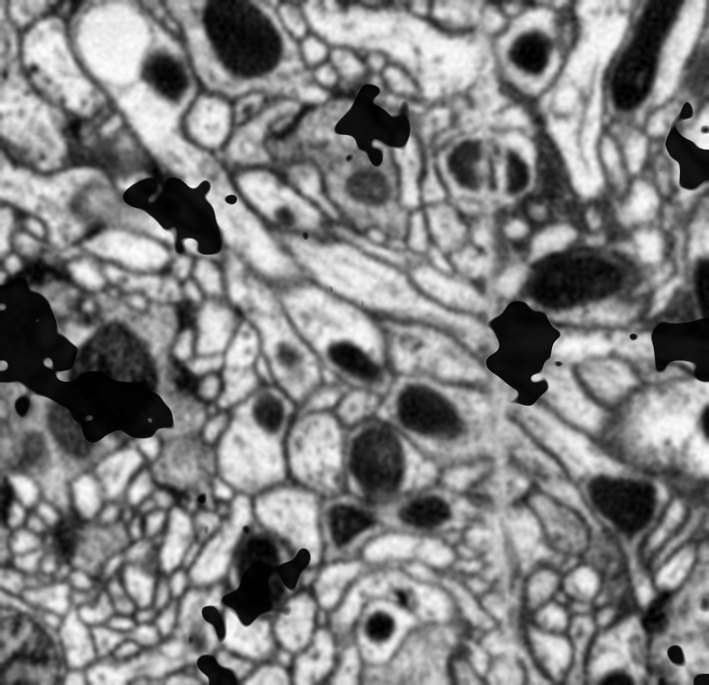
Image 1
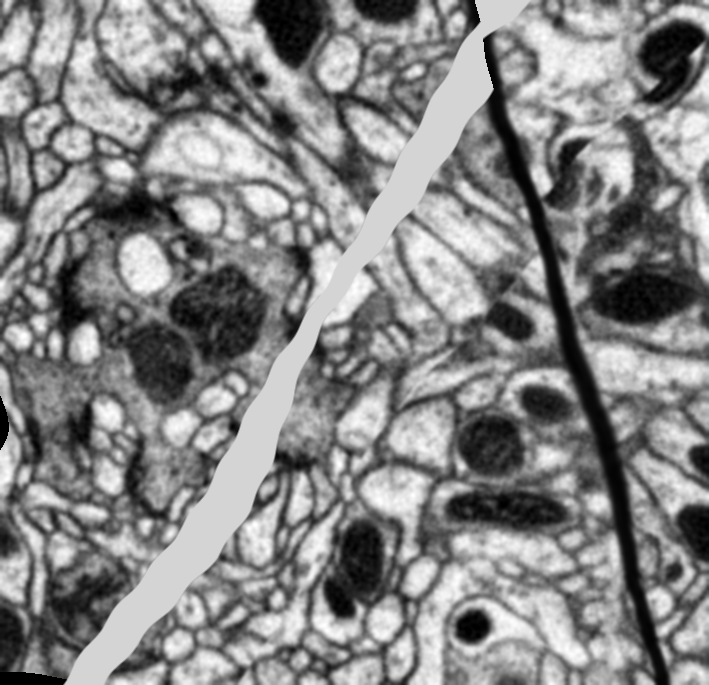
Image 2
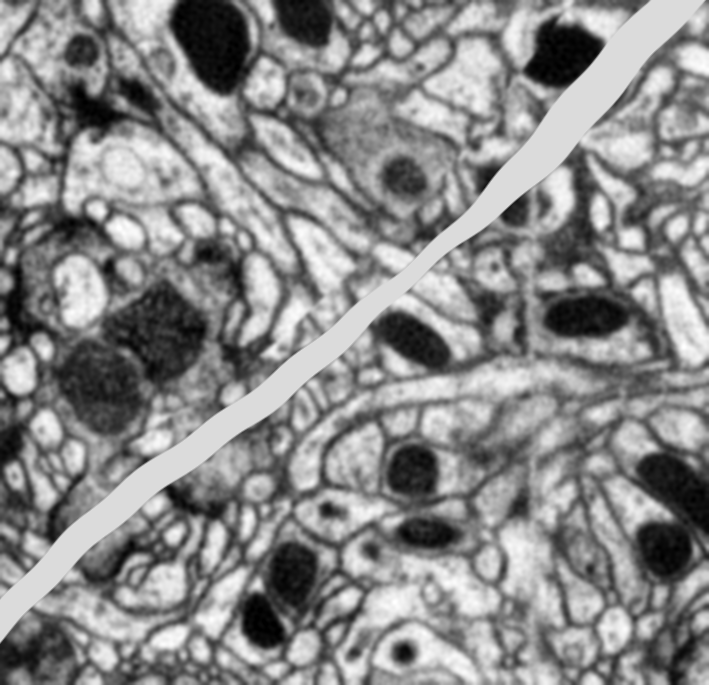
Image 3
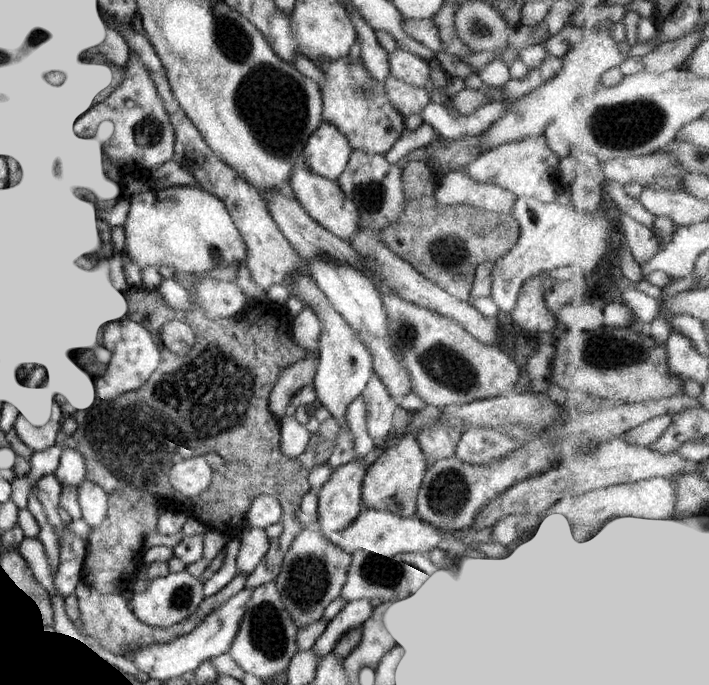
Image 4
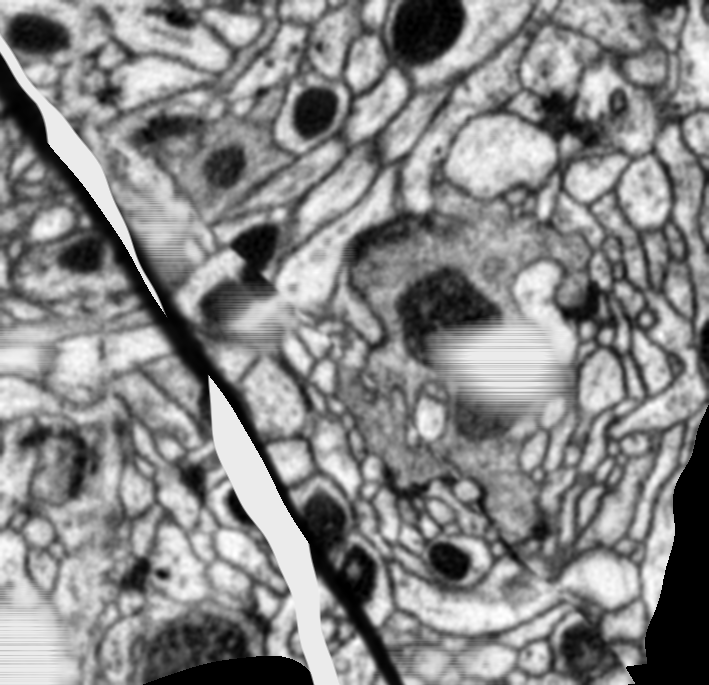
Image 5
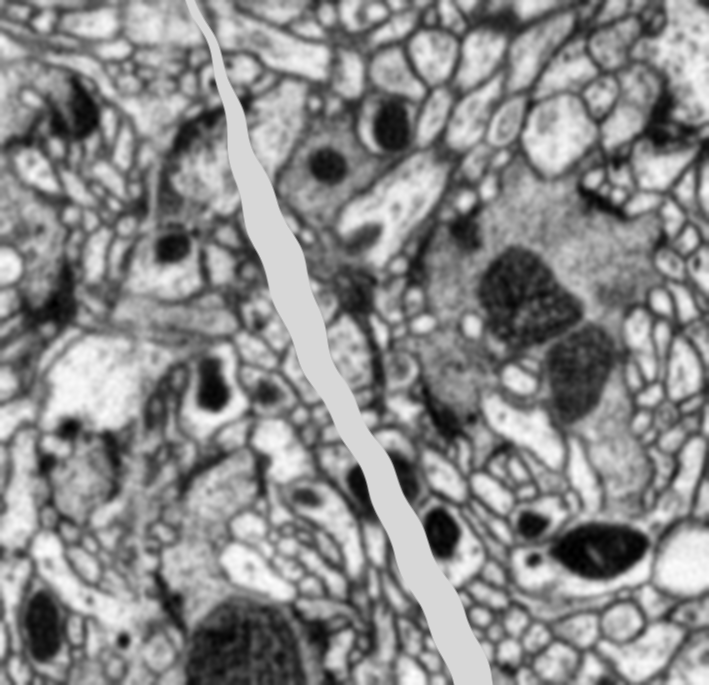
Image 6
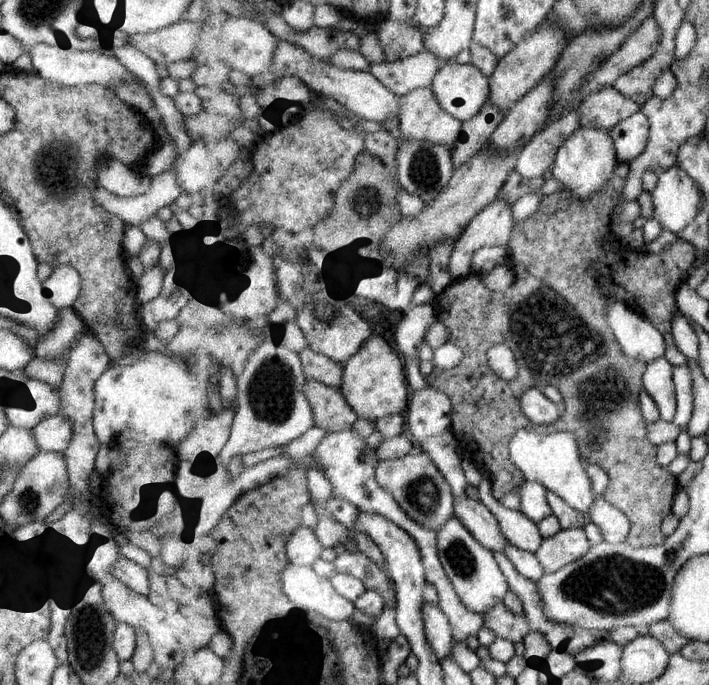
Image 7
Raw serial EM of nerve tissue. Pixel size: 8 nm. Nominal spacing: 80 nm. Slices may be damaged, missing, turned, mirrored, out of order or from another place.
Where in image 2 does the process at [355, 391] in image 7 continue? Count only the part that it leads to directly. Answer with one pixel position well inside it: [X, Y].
[418, 434]

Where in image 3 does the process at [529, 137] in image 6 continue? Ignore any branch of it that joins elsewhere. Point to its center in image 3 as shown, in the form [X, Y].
[124, 161]

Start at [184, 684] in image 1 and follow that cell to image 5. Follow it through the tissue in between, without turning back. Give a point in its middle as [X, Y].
[430, 662]

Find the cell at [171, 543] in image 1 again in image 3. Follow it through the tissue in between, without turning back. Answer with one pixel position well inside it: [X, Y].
[217, 537]

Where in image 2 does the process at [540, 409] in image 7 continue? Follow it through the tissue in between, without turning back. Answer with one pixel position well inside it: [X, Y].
[212, 400]

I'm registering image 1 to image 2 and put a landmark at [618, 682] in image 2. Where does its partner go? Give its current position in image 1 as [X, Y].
[518, 674]

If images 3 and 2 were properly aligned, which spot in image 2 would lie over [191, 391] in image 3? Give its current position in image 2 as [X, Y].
[254, 363]

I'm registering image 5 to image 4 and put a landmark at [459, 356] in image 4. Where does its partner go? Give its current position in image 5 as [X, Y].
[209, 293]

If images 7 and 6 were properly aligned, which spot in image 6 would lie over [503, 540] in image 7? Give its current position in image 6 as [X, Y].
[481, 504]

